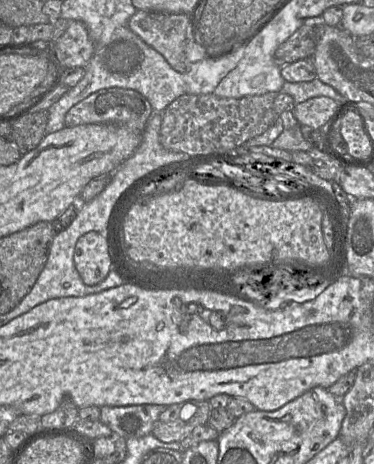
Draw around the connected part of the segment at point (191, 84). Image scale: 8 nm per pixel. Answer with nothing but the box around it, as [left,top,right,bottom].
[184,46,246,93]

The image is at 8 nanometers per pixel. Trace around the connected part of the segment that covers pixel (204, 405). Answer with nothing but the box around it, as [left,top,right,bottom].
[152,400,212,443]

